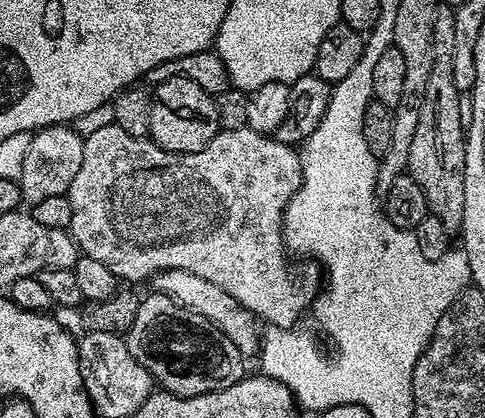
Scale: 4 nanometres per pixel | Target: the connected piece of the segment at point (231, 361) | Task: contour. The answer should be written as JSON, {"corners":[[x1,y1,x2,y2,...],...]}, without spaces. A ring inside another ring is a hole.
{"corners":[[148,293,148,298,144,297,137,308,137,320,133,320,133,328,125,336,125,341,133,360,137,360,141,365,150,368,152,379,162,389,171,394,176,394,178,398,192,398,205,392,214,390,224,390,229,388,231,383,240,377,239,362,241,355,239,350,215,326,211,325,207,319,202,318,200,314,195,314,191,310,186,310,184,306,176,306,175,302,169,296],[155,350,159,354,167,357,167,366,154,366]]}

